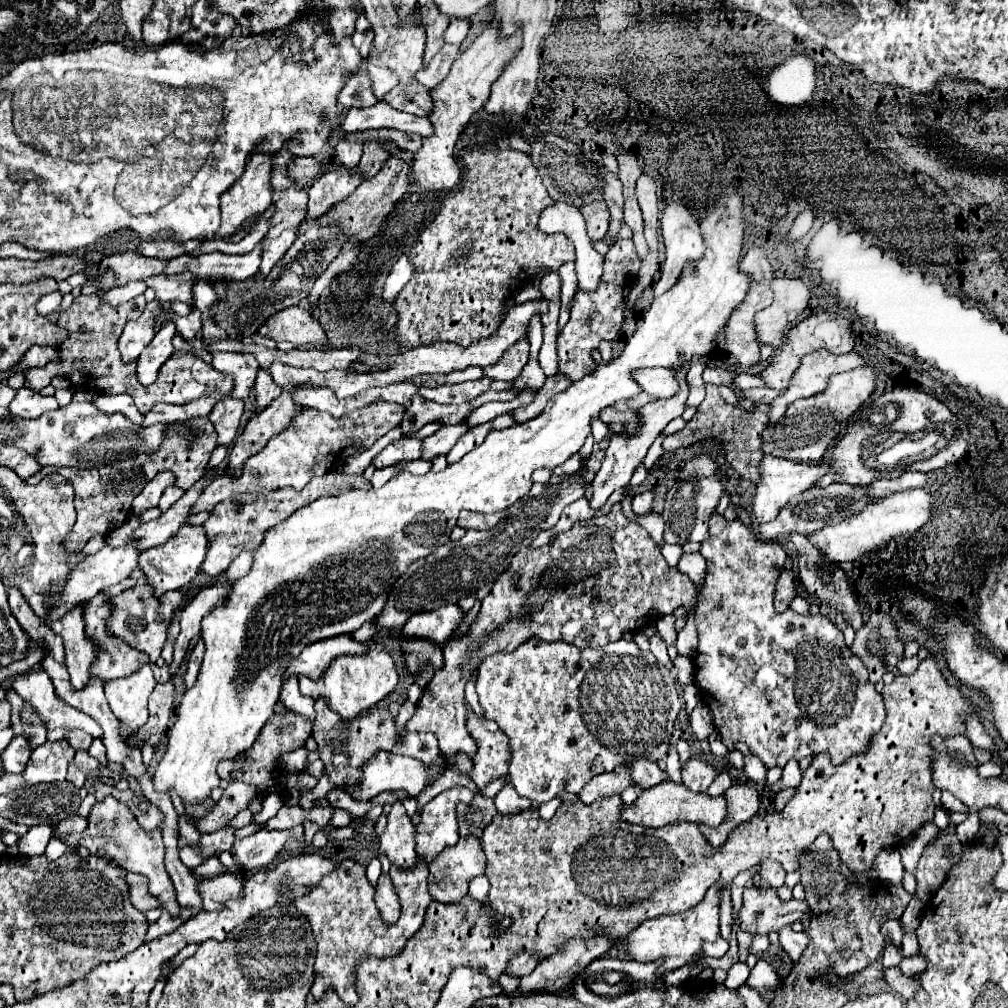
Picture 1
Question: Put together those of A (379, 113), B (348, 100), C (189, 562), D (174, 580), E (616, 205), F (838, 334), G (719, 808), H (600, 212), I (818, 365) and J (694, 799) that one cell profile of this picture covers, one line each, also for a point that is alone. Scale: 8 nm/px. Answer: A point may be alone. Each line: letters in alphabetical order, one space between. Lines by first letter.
A
B
C D
E
F
G J
H
I

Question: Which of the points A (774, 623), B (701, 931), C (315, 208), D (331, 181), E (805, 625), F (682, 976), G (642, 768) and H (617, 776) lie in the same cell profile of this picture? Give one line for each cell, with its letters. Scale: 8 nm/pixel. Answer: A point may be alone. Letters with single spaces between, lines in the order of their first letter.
A E
B
C D
F
G
H

